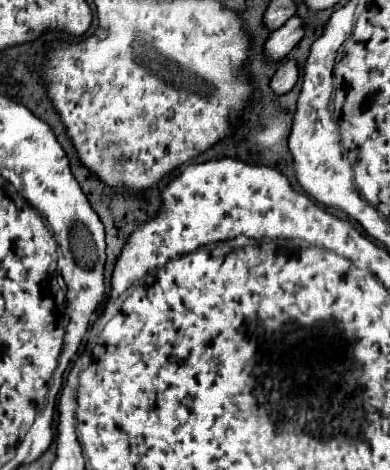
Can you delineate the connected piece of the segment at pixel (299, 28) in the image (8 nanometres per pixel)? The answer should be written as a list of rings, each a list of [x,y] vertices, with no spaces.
[[[291,17],[283,27],[271,33],[265,43],[265,53],[271,61],[281,61],[301,39],[303,39],[303,21],[301,17]]]

